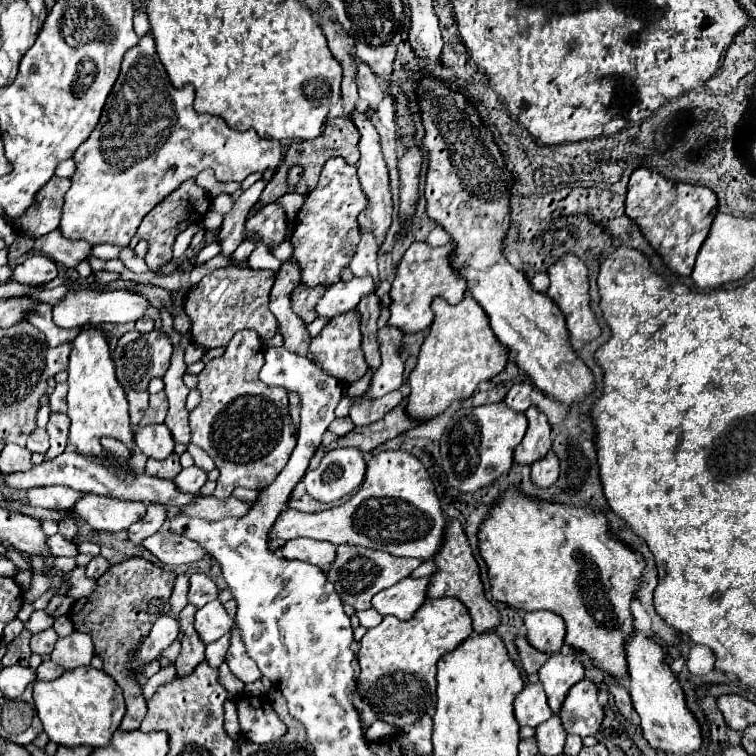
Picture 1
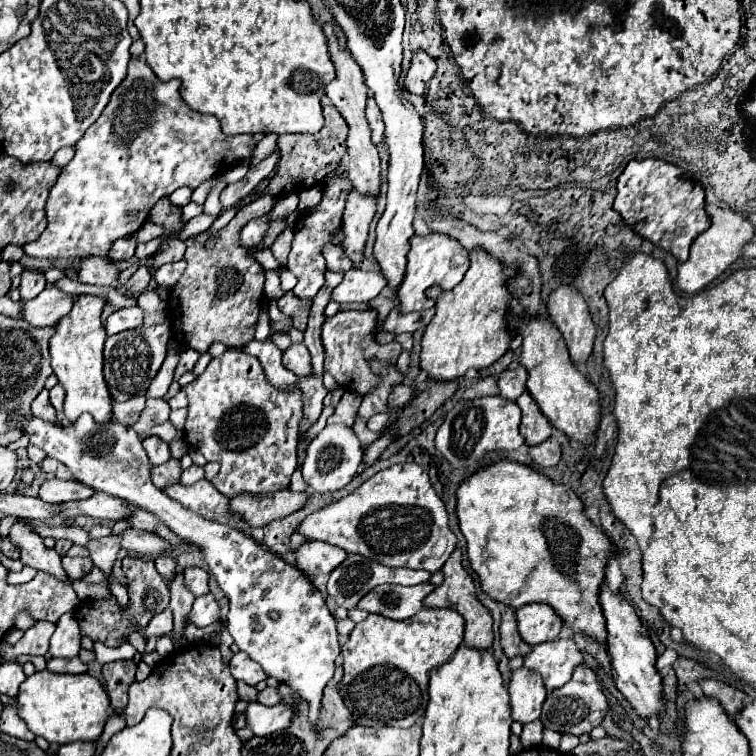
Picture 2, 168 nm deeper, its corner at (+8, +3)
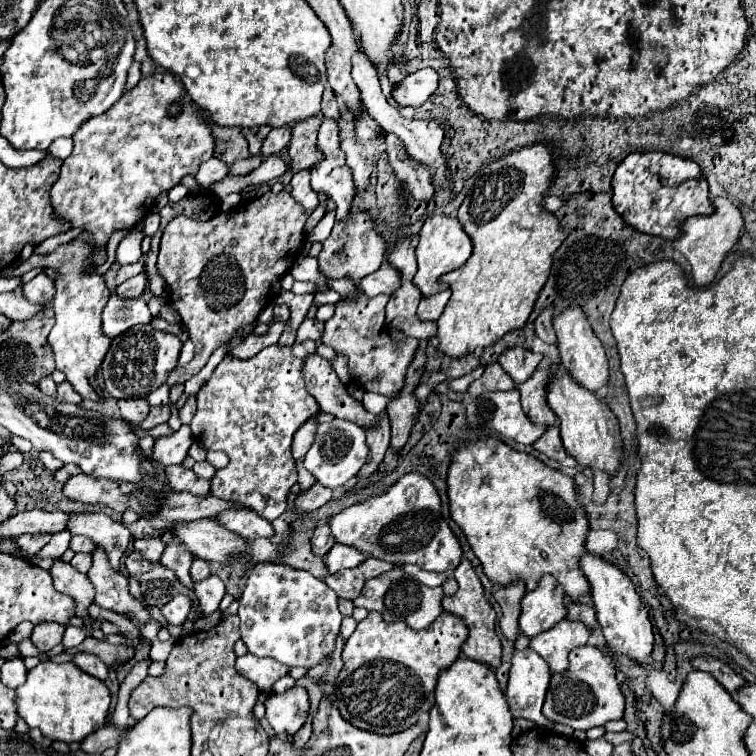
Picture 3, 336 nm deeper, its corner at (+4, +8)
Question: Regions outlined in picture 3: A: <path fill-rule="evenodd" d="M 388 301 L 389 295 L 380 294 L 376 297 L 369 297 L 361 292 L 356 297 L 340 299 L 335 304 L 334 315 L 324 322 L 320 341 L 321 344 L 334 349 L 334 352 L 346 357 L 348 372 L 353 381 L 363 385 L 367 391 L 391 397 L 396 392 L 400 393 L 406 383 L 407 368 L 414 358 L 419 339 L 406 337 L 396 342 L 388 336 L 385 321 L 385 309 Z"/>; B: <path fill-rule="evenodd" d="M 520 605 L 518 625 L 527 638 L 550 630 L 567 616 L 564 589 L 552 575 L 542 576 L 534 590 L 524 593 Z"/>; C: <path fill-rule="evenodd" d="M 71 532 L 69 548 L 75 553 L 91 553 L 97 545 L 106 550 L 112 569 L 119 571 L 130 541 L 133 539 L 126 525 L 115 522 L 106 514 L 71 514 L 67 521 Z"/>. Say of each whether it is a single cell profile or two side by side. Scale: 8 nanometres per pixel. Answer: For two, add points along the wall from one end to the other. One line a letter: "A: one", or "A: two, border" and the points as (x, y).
A: one
B: one
C: two, border (71, 535), (85, 535), (97, 544)

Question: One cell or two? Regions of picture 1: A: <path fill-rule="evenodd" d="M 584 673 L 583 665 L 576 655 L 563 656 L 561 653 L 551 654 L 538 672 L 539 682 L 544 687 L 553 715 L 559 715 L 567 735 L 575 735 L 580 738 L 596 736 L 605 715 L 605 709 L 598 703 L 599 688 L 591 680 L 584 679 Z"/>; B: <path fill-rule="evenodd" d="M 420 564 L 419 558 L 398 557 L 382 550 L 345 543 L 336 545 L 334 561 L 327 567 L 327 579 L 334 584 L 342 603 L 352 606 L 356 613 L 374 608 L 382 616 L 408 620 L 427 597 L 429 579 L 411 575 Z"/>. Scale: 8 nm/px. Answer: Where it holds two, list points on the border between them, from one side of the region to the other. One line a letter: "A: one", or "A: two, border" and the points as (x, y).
A: two, border (583, 679), (580, 679), (567, 692), (561, 704), (559, 714)
B: two, border (411, 576), (403, 577), (392, 585), (381, 589), (371, 599), (373, 607)

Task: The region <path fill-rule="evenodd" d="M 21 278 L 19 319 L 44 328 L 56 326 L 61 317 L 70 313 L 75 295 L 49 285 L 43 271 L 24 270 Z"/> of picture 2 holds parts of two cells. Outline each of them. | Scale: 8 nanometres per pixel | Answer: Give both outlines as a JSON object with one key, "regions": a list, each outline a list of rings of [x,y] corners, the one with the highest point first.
{"regions":[[[[24,270],[21,278],[19,290],[22,300],[34,299],[48,286],[43,271]]],[[[48,284],[47,288],[34,299],[20,301],[19,319],[23,319],[27,324],[38,328],[56,326],[61,317],[65,317],[70,313],[74,300],[75,295],[63,293],[57,287]]]]}

